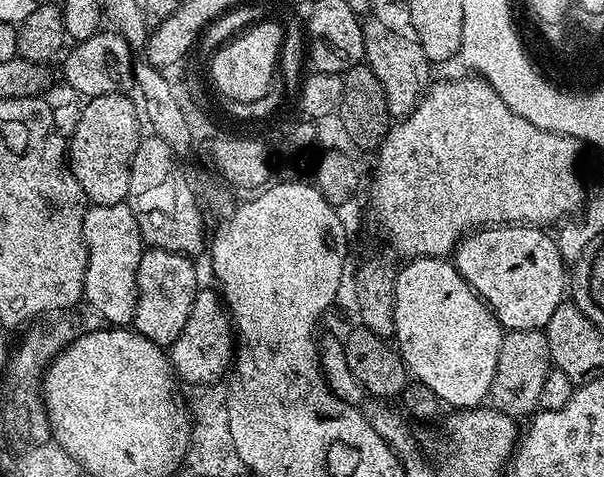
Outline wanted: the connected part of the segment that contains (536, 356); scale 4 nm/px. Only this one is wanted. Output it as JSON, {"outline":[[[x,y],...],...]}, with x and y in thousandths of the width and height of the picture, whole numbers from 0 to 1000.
{"outline":[[[851,688],[838,694],[829,706],[826,759],[820,759],[820,792],[813,792],[808,845],[823,862],[851,876],[887,866],[892,826],[899,826],[899,801],[914,769],[912,725],[897,690]]]}

